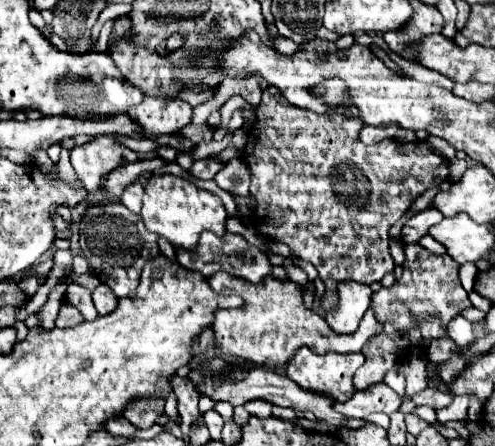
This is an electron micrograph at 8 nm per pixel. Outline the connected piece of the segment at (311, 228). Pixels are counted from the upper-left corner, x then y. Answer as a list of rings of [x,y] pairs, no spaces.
[[[267,87],[243,149],[243,157],[251,169],[251,197],[255,199],[251,215],[251,221],[255,221],[253,227],[263,237],[287,243],[293,257],[309,261],[317,269],[325,283],[321,307],[327,313],[337,309],[337,283],[357,281],[371,285],[393,271],[389,229],[409,209],[413,199],[425,193],[437,179],[443,181],[449,175],[447,161],[429,151],[425,141],[399,143],[395,139],[383,139],[381,143],[365,145],[359,139],[365,123],[357,119],[357,111],[343,113],[343,109],[345,107],[335,107],[317,115],[309,109],[293,107],[277,87]]]

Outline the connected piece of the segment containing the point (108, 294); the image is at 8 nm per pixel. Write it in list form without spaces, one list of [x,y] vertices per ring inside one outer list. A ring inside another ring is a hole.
[[[101,283],[93,291],[93,303],[95,303],[99,315],[107,315],[109,311],[113,311],[117,307],[117,297],[113,295],[113,291],[105,283]]]

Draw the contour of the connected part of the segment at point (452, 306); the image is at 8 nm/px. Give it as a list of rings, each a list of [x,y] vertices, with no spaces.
[[[419,243],[405,245],[403,277],[397,279],[389,289],[381,287],[371,297],[371,309],[375,317],[383,323],[383,331],[373,335],[363,345],[365,363],[355,373],[355,389],[365,389],[373,383],[381,383],[383,375],[399,361],[399,351],[411,347],[427,347],[431,339],[445,337],[447,325],[459,311],[471,307],[468,293],[459,280],[459,263],[449,259],[449,255],[433,255]]]

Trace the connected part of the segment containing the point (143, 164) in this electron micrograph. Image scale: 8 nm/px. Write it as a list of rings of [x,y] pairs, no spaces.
[[[155,157],[155,159],[143,159],[143,161],[135,161],[135,163],[129,163],[129,165],[123,165],[123,167],[117,167],[115,171],[111,171],[105,179],[105,189],[107,189],[107,201],[119,201],[121,193],[125,191],[125,187],[129,187],[131,183],[135,183],[137,179],[141,179],[141,175],[145,171],[153,171],[153,169],[159,169],[163,167],[165,161]]]

